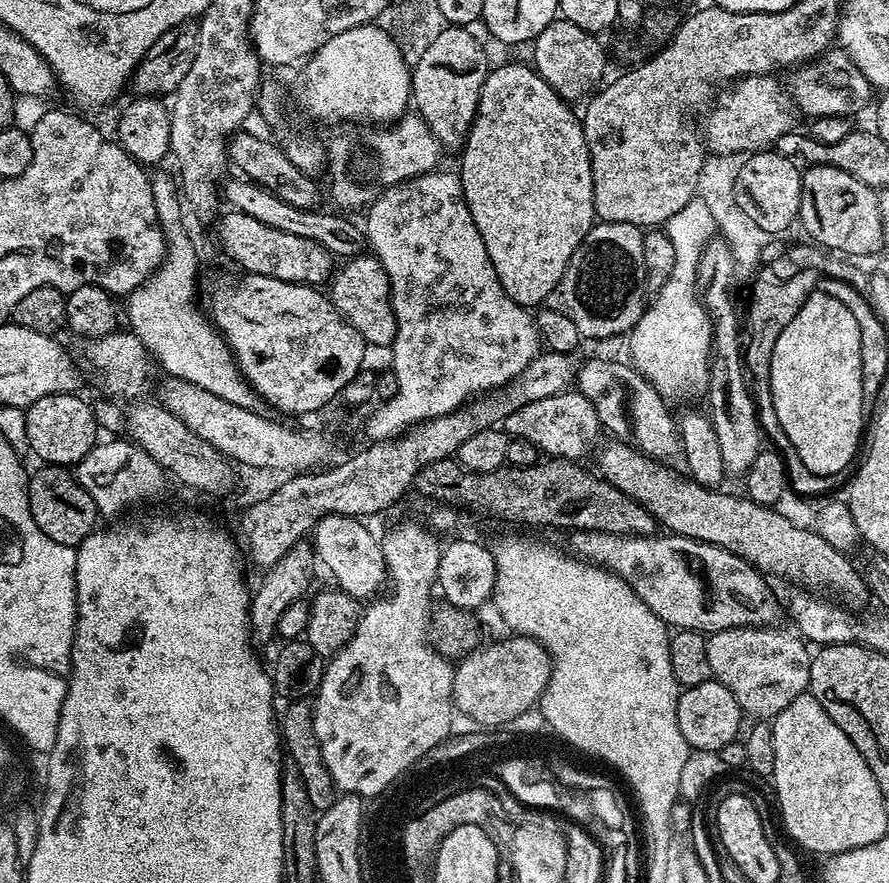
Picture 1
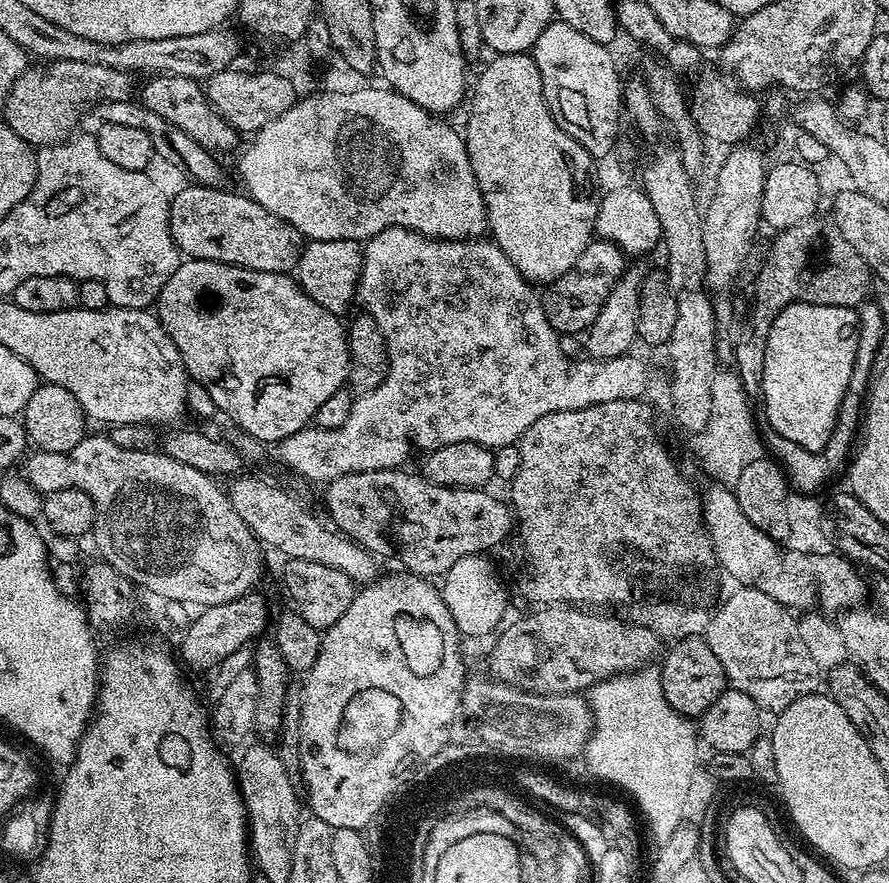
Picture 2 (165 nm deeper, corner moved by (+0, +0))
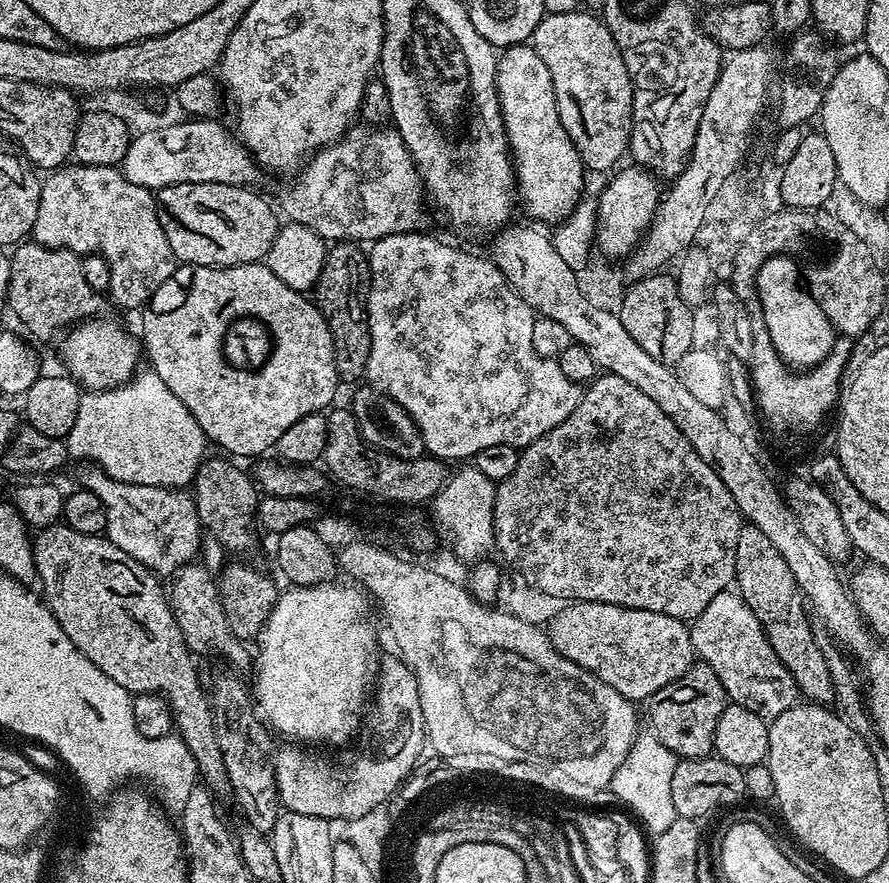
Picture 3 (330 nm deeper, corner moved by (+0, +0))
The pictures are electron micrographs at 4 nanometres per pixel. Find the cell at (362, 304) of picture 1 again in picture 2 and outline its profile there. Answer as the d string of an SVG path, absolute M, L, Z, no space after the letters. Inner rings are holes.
M308 240L303 245L300 261L294 269L295 279L307 296L314 298L318 306L343 317L344 311L355 301L364 265L364 249L354 240Z

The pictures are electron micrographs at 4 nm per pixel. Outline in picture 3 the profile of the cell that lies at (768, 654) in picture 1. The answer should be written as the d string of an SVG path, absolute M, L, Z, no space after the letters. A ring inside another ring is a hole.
M729 590L718 594L718 598L713 598L710 606L706 606L706 610L702 610L702 614L698 614L698 618L691 621L690 631L693 653L703 663L708 664L710 670L714 670L714 674L718 674L718 682L722 682L725 697L731 703L746 706L746 710L754 710L754 714L763 716L769 722L798 703L796 683L790 670L786 670L786 666L782 666L778 654L774 654L758 618L754 618L754 610L750 610L750 606L746 606L746 602L741 598L739 592Z

